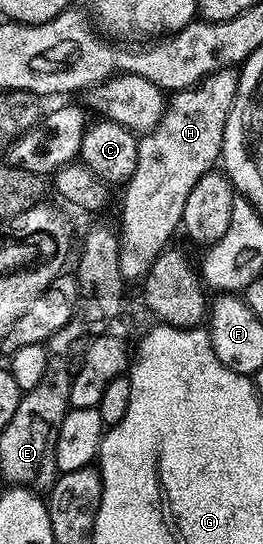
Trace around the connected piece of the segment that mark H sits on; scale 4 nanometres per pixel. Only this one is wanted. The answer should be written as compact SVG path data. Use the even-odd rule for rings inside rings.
M234 68L218 69L195 85L172 92L166 102L163 117L155 124L155 128L138 138L137 171L133 171L133 175L126 181L122 190L124 191L123 233L121 229L119 262L121 275L128 282L135 281L138 277L139 280L146 278L148 271L151 270L151 264L172 244L171 236L174 235L175 229L177 233L180 228L185 211L185 199L189 199L189 191L193 191L201 175L216 168L223 151L225 123L229 119L229 111L233 107L238 86L239 75Z

